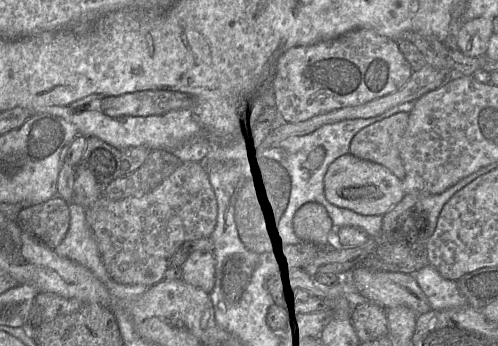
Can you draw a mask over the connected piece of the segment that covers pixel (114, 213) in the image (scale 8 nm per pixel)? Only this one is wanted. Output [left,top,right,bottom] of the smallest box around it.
[86,161,217,286]

